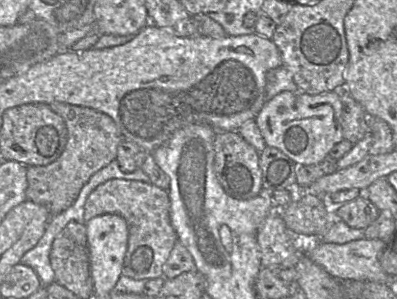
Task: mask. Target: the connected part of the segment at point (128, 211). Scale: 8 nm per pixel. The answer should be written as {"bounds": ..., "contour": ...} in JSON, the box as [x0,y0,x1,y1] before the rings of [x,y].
{"bounds":[84,179,178,280],"contour":[[[111,179],[99,185],[88,196],[84,222],[105,214],[116,214],[124,218],[129,236],[122,275],[135,280],[152,280],[163,277],[163,266],[178,241],[171,224],[170,208],[169,191],[151,182]]]}

